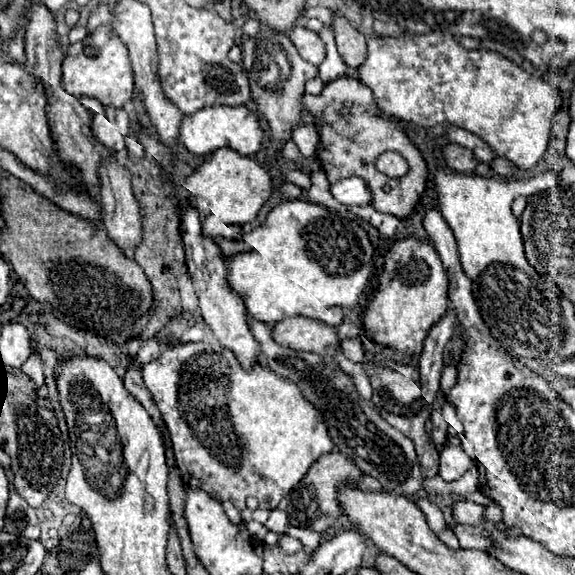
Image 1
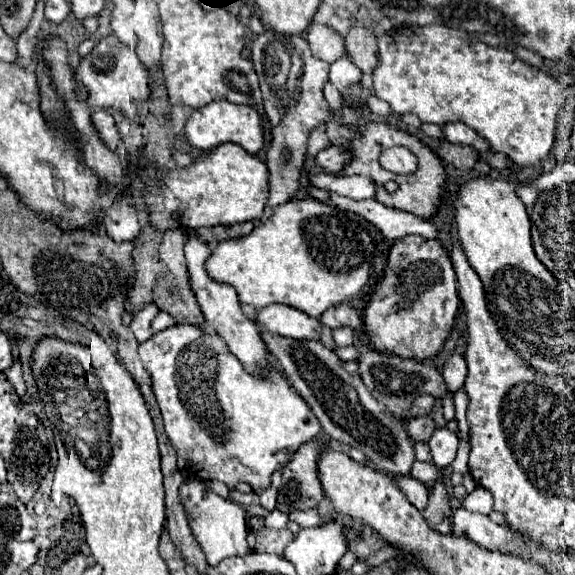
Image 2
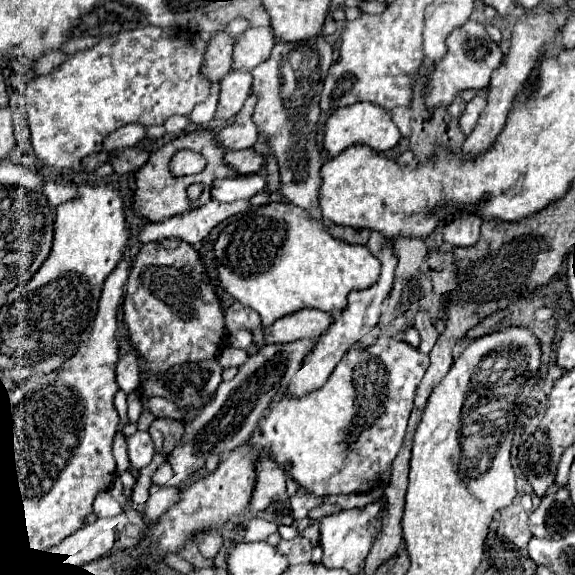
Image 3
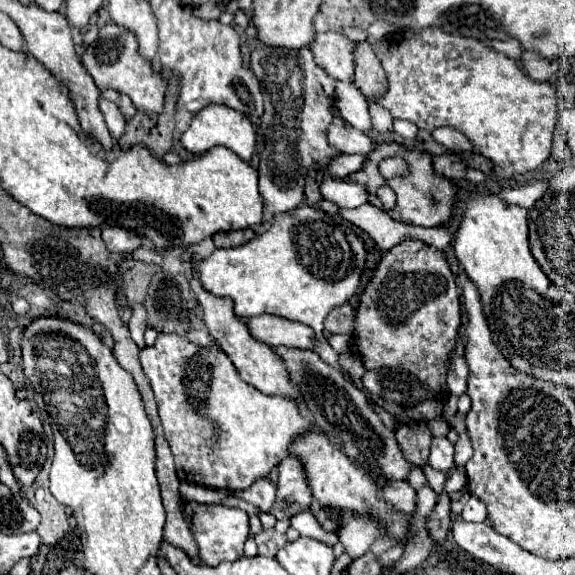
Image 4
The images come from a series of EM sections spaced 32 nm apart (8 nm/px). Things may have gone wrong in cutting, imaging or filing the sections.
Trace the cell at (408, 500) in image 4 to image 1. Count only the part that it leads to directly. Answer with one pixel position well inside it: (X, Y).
(433, 515)

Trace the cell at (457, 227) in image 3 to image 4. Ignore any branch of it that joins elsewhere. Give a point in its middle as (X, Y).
(119, 241)

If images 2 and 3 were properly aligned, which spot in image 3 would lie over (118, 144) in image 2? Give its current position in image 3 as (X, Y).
(463, 131)

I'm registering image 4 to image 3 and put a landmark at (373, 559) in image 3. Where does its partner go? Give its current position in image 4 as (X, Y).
(193, 554)

